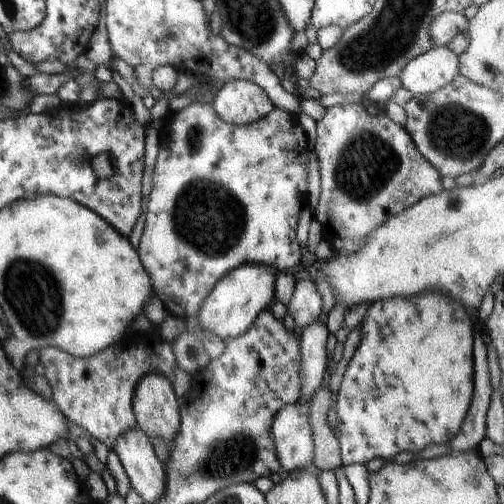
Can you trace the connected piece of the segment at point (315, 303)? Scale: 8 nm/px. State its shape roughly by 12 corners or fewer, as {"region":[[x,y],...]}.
{"region":[[310,280],[295,281],[287,314],[304,329],[316,322],[322,298]]}

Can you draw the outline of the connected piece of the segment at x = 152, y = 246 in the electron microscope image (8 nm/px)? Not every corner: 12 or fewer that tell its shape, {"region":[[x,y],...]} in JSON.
{"region":[[162,118],[137,253],[168,314],[296,267],[311,138]]}

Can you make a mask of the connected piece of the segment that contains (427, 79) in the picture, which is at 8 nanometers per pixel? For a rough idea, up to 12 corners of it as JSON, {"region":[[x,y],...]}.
{"region":[[447,45],[410,60],[399,78],[413,96],[446,88],[459,58]]}

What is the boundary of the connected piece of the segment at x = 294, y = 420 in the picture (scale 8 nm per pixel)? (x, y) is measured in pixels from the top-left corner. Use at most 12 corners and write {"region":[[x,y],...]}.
{"region":[[310,402],[282,406],[272,425],[285,474],[314,462]]}

